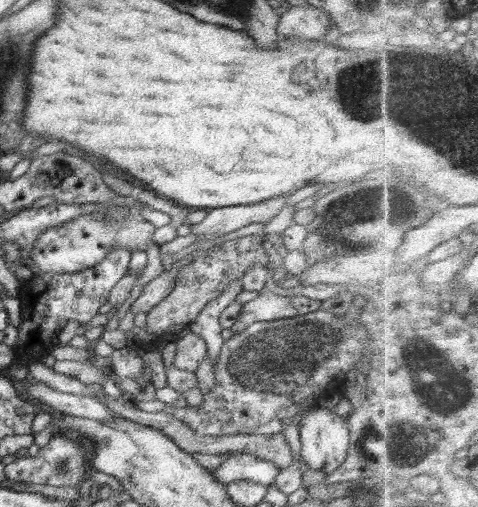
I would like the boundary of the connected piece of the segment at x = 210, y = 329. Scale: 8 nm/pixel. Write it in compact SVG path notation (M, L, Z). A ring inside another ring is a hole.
M233 279L219 297L213 301L196 317L190 325L191 331L205 340L209 360L215 364L223 349L225 338L221 336L223 327L219 324L221 313L235 301L237 294L243 292L241 279Z

